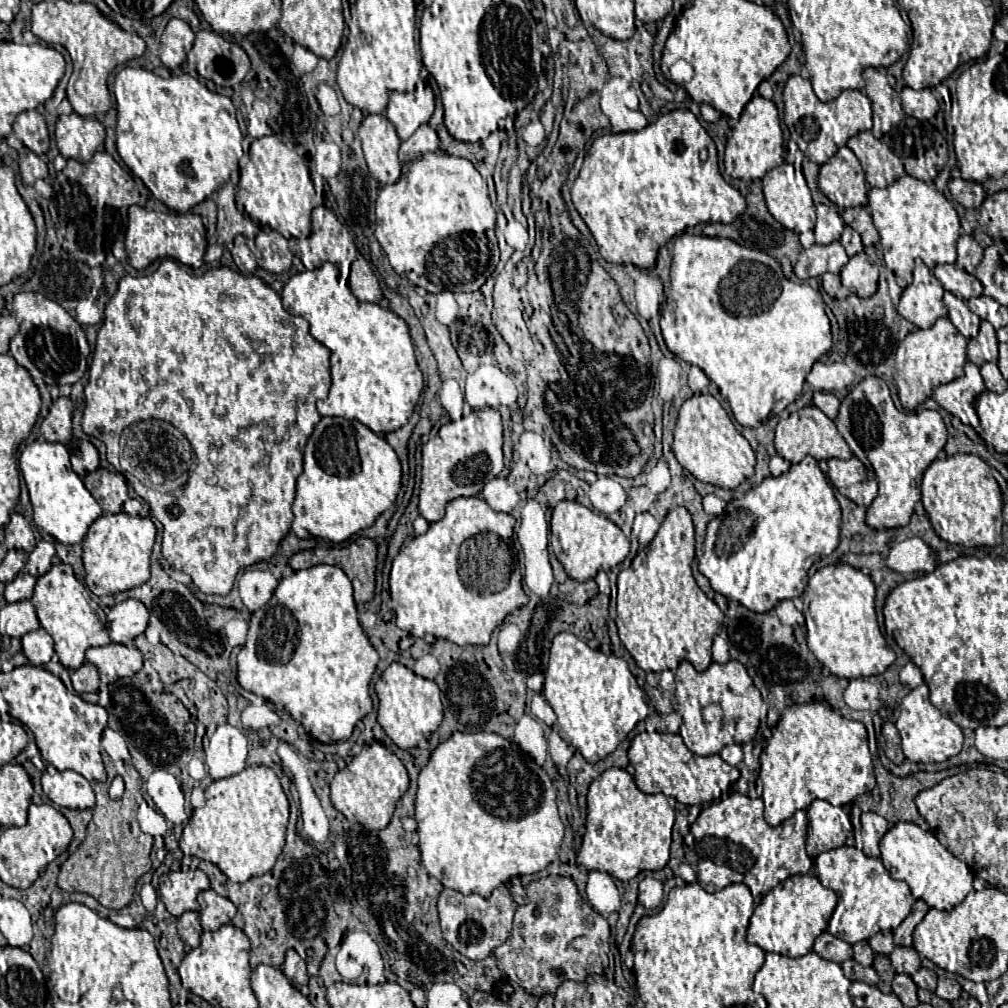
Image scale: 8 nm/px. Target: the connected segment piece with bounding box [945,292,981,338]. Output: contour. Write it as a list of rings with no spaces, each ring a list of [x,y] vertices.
[[[945,292],[945,308],[949,312],[949,320],[955,324],[955,328],[965,336],[965,338],[975,338],[979,332],[979,322],[981,318],[975,316],[965,300],[957,298],[951,292]]]

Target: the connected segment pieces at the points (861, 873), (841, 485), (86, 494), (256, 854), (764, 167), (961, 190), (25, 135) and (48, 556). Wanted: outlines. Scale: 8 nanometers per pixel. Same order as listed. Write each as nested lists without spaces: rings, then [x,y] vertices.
[[[841,846],[821,852],[815,858],[815,868],[819,882],[837,894],[837,906],[827,930],[847,944],[867,940],[879,930],[895,930],[909,916],[915,904],[915,896],[911,894],[909,886],[891,878],[881,858],[869,858],[855,846]]]
[[[853,456],[849,460],[831,458],[829,462],[829,480],[831,484],[849,500],[859,506],[869,506],[877,496],[877,482],[867,476],[865,466]]]
[[[35,440],[27,444],[19,456],[19,468],[31,496],[35,526],[51,534],[61,544],[81,542],[89,526],[103,514],[103,510],[91,496],[91,492],[85,488],[83,480],[71,470],[65,444],[47,440]]]
[[[249,766],[235,776],[211,782],[205,790],[205,798],[205,806],[197,808],[183,828],[179,840],[183,854],[213,862],[231,882],[247,882],[253,876],[267,874],[285,846],[285,828],[289,820],[289,802],[275,772],[267,766]]]
[[[755,94],[751,102],[743,108],[743,114],[735,124],[733,134],[727,140],[725,160],[723,160],[725,172],[731,178],[755,180],[755,178],[763,178],[767,170],[779,166],[779,162],[783,162],[783,132],[781,132],[777,108],[771,100],[765,100],[763,96]]]
[[[951,178],[949,192],[951,192],[953,200],[965,208],[979,208],[981,202],[985,200],[985,190],[981,188],[981,184],[963,180],[963,178]]]
[[[37,110],[21,112],[13,124],[13,132],[37,156],[43,156],[47,152],[49,134],[47,134],[47,126],[45,126],[41,112],[37,112]]]
[[[39,540],[35,550],[29,554],[29,560],[23,568],[23,572],[39,578],[43,576],[49,568],[51,568],[51,562],[53,562],[53,556],[55,556],[55,546],[53,542],[45,542],[45,540]]]

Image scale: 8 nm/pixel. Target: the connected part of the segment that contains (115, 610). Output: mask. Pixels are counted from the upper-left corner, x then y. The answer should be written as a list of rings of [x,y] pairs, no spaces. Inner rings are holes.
[[[127,598],[115,604],[107,614],[111,642],[131,646],[133,640],[145,632],[147,622],[149,622],[149,612],[143,606],[143,602],[135,598]]]

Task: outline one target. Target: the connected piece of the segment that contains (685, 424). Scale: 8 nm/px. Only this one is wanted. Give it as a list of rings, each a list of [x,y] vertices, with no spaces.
[[[695,394],[681,406],[673,434],[675,440],[671,448],[675,458],[697,480],[733,490],[743,480],[753,476],[755,452],[751,450],[749,442],[735,430],[729,414],[719,404],[719,400],[715,400],[711,394]]]

